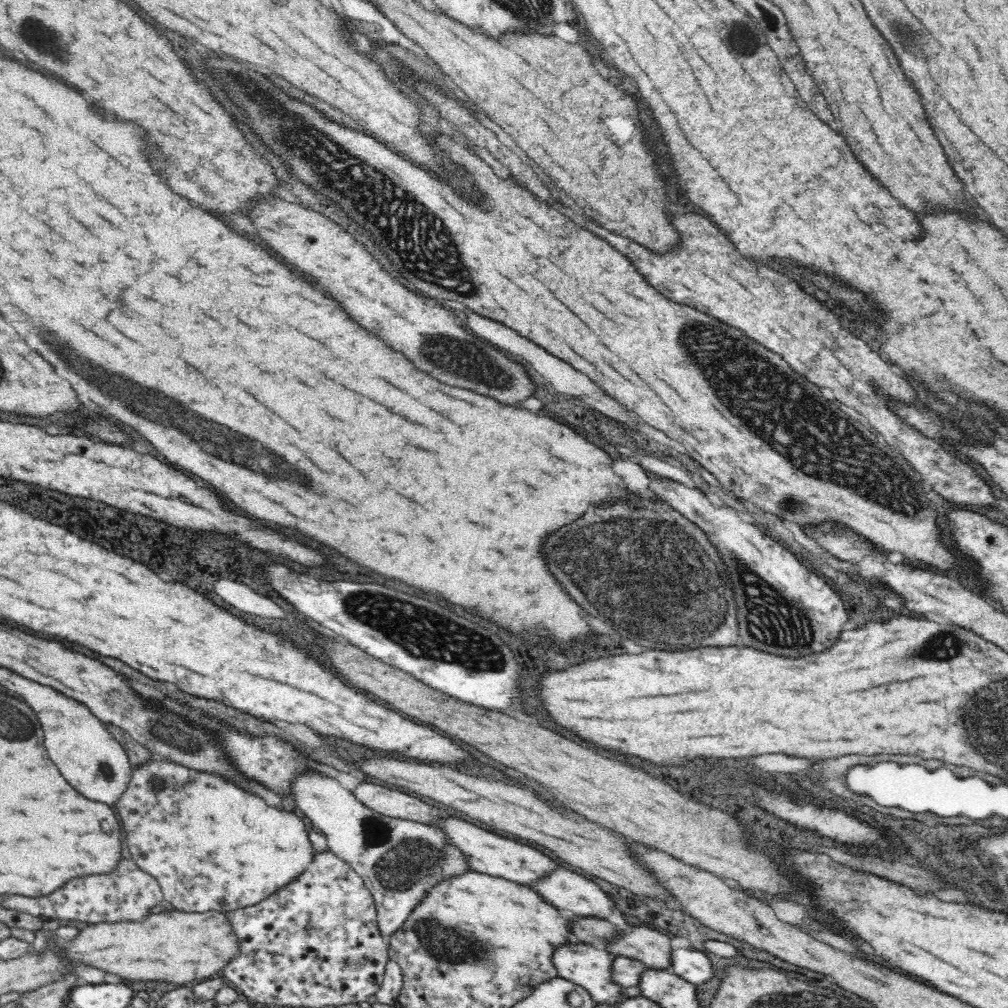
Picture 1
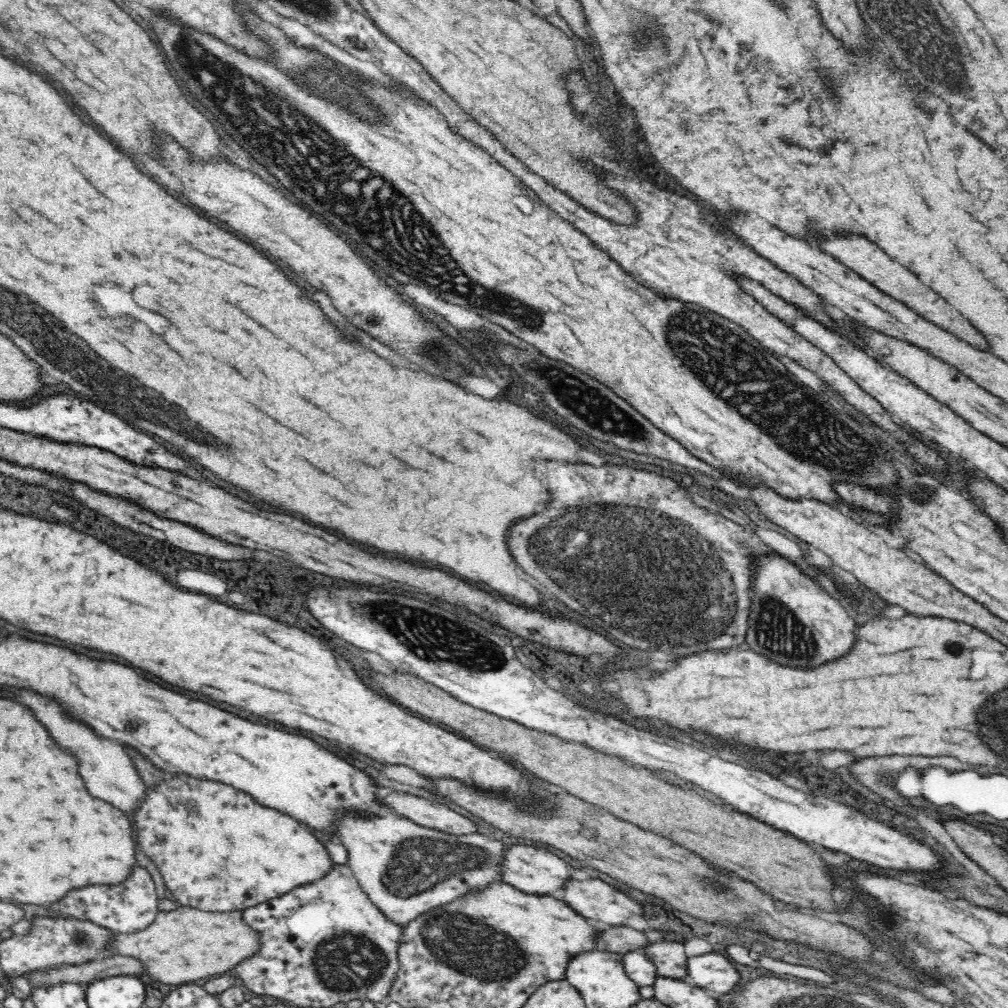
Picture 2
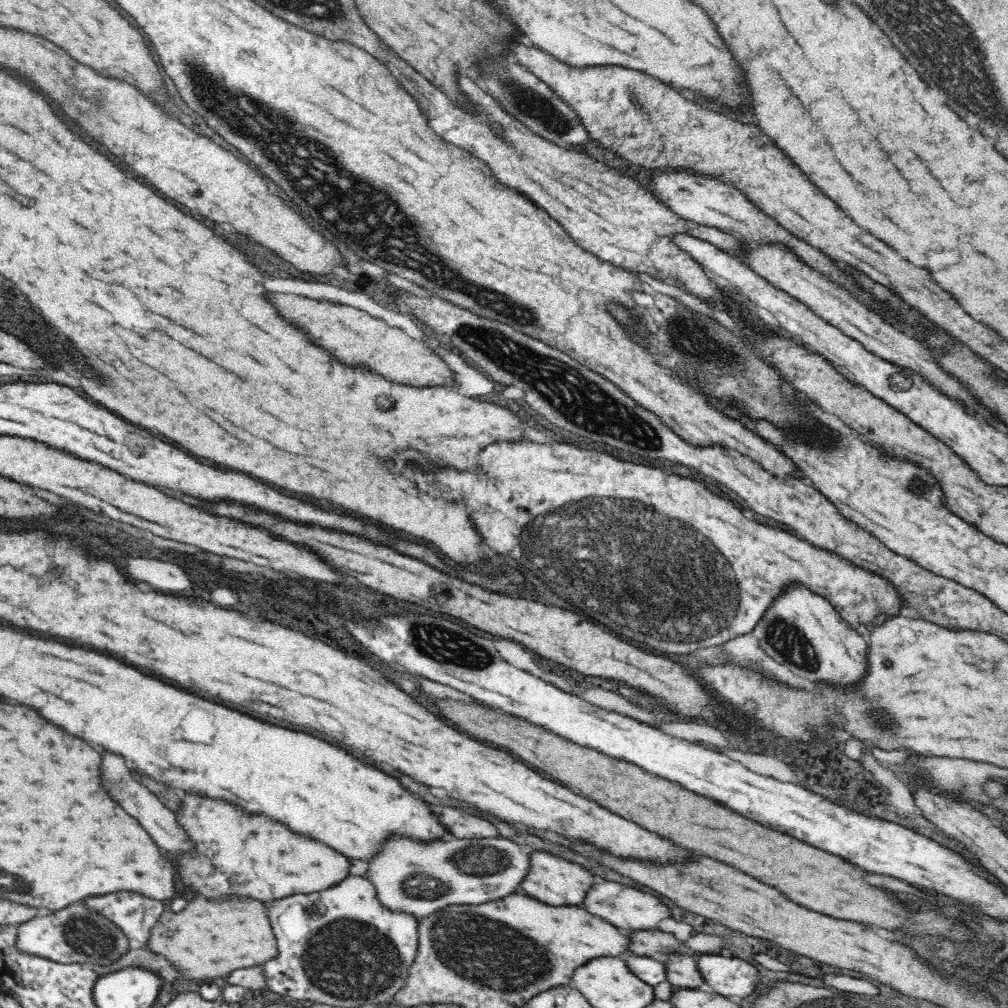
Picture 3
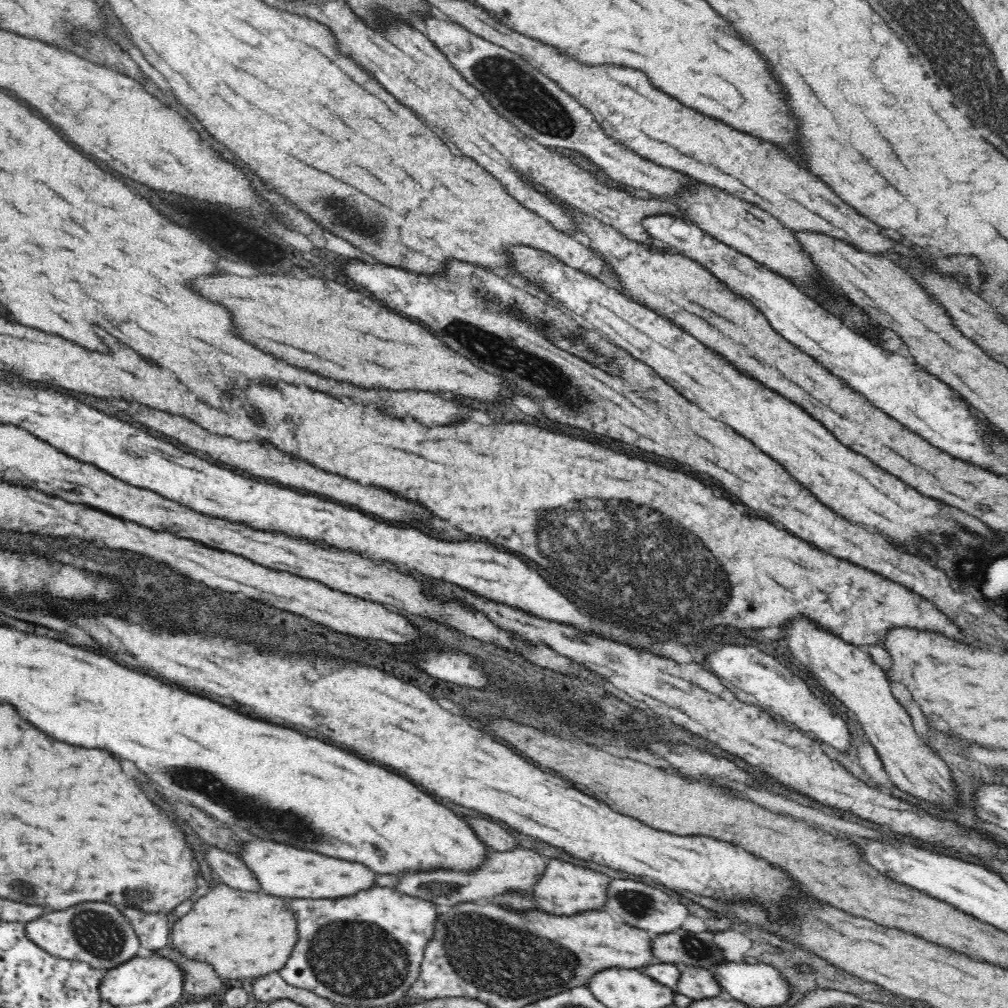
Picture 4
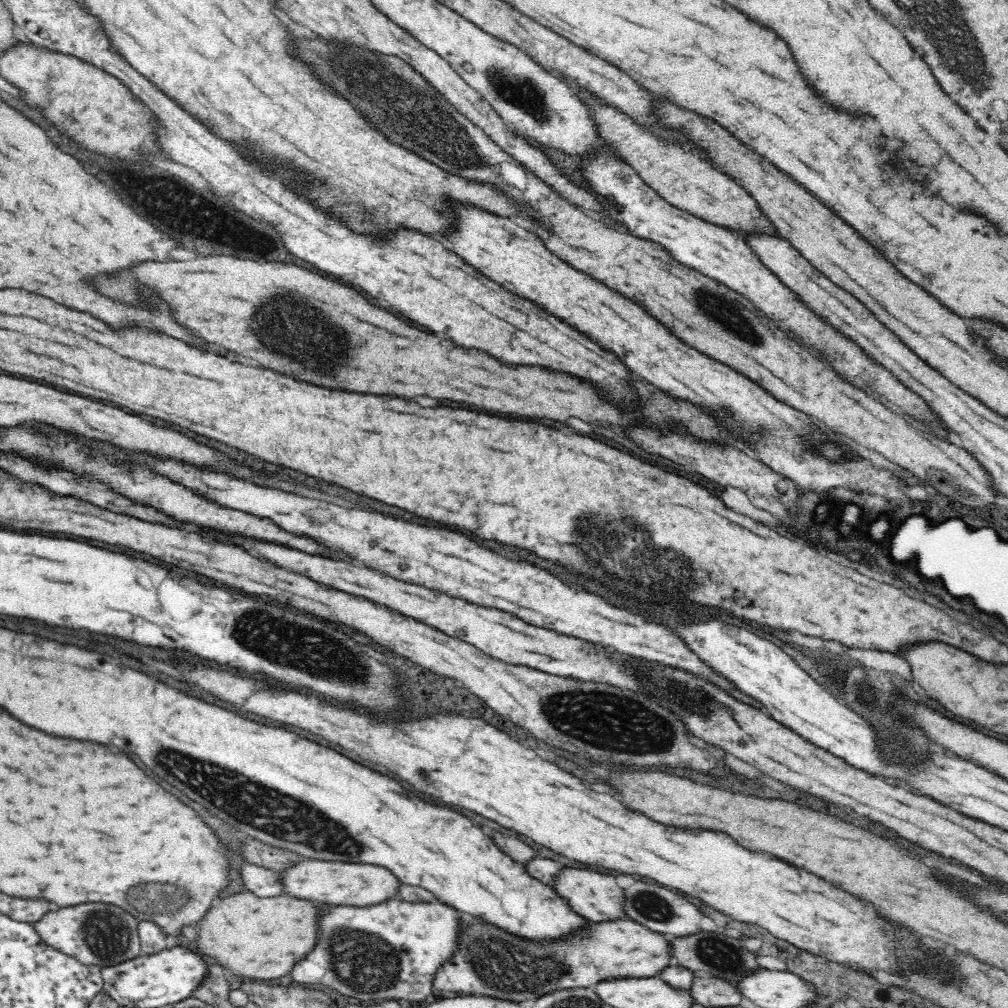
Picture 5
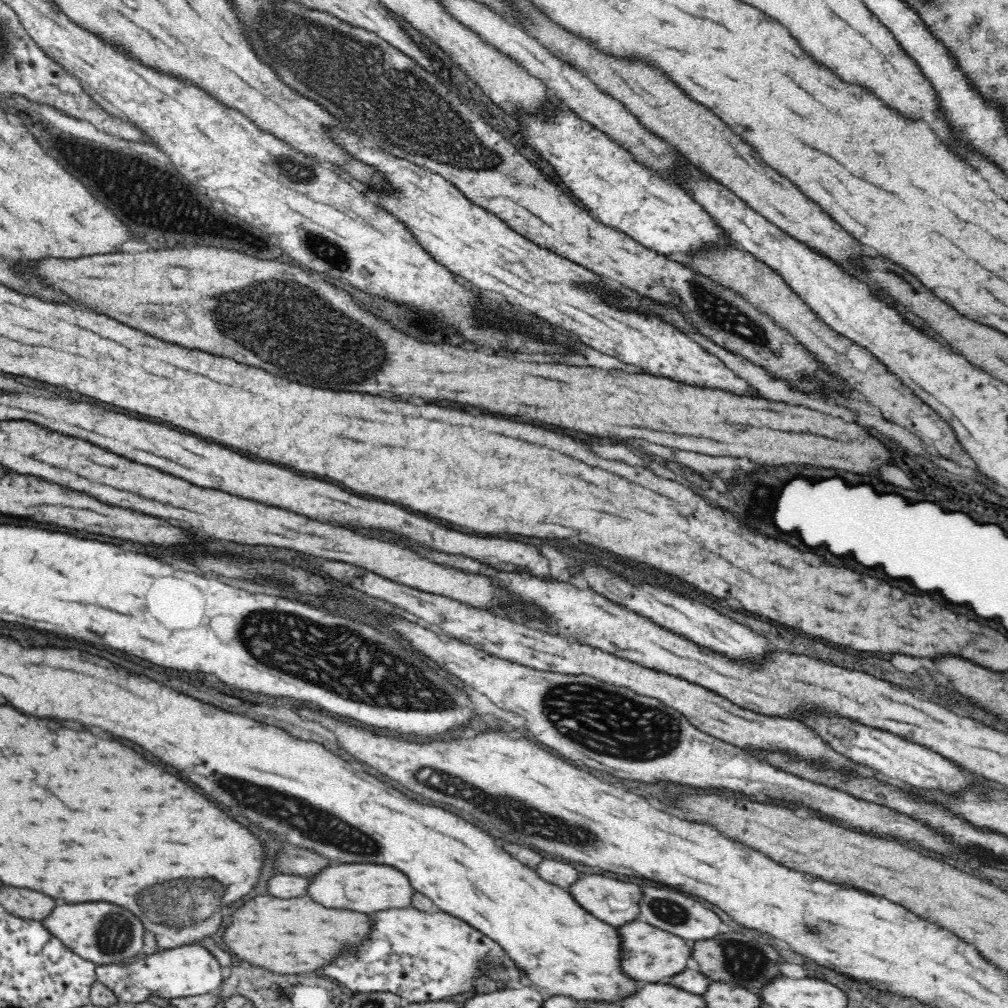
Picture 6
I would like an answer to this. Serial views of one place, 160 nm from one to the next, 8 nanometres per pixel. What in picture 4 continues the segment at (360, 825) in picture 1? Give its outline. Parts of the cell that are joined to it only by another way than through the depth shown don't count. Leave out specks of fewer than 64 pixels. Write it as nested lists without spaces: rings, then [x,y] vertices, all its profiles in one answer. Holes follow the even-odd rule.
[[[518,845],[512,850],[486,848],[484,862],[472,870],[453,870],[453,868],[432,868],[432,870],[402,870],[394,874],[396,883],[390,887],[412,898],[430,901],[438,910],[450,908],[460,903],[489,902],[498,894],[526,890],[529,893],[546,868],[546,858]]]

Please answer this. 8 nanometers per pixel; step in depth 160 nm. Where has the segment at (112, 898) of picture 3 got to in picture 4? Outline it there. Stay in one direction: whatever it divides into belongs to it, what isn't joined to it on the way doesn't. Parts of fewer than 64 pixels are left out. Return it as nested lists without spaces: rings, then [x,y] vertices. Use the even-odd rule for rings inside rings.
[[[120,908],[122,917],[132,925],[140,941],[142,953],[166,948],[171,940],[171,917],[165,912],[144,912],[132,908]]]

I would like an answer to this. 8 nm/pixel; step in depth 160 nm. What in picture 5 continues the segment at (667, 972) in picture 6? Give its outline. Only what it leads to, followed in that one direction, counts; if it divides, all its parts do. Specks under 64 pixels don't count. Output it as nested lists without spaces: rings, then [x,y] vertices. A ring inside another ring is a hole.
[[[462,914],[458,930],[456,950],[450,954],[447,962],[434,974],[434,991],[439,994],[466,994],[492,996],[510,1002],[526,1002],[552,994],[555,990],[592,988],[596,982],[608,978],[650,978],[662,972],[668,966],[670,945],[660,933],[648,930],[632,920],[610,920],[600,924],[590,924],[562,940],[556,940],[556,948],[550,954],[550,942],[532,942],[520,936],[514,936],[503,928],[498,928],[477,916]]]

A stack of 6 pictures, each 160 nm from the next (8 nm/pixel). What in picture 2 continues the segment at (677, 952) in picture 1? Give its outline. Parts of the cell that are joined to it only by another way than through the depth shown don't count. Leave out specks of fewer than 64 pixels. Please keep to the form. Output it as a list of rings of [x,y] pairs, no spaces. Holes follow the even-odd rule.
[[[712,952],[687,959],[686,974],[694,980],[696,987],[707,990],[713,995],[730,992],[740,975],[724,956]]]

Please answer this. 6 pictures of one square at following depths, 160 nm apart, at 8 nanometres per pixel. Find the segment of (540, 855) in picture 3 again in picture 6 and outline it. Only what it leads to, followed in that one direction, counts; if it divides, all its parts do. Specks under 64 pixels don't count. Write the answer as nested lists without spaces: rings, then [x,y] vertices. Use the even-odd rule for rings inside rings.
[[[586,874],[574,880],[567,890],[584,910],[606,924],[622,926],[638,918],[642,890],[636,884]]]

